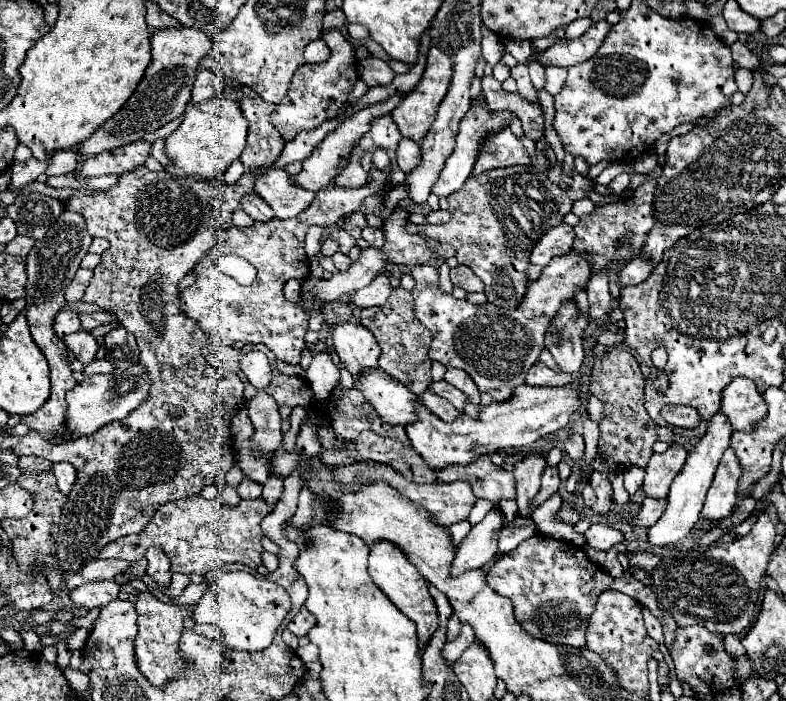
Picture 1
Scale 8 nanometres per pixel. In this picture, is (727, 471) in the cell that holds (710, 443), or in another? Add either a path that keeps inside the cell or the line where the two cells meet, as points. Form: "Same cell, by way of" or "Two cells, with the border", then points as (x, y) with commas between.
Two cells, with the border (701, 521), (700, 513), (706, 500), (706, 493), (712, 484), (716, 469), (722, 460), (722, 455), (729, 448)

